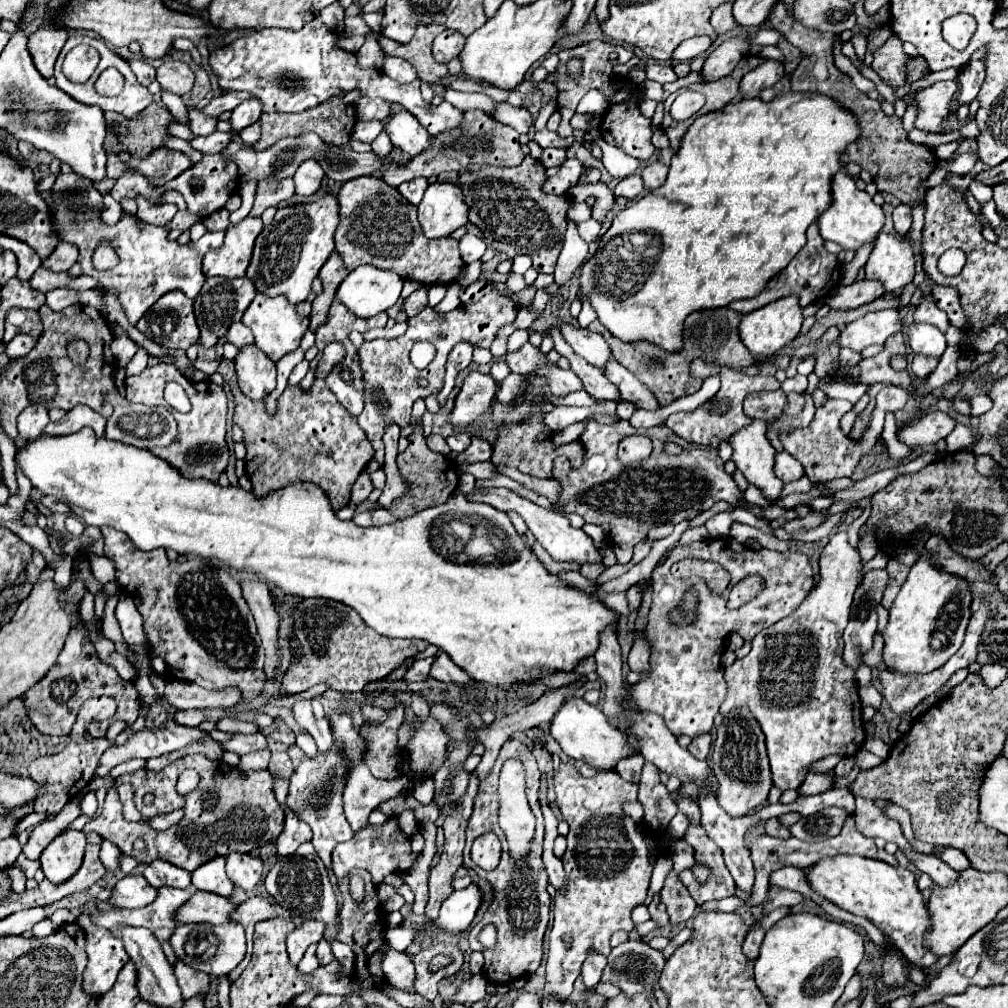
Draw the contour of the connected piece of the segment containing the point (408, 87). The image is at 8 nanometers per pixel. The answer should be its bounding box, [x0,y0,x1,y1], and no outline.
[210,16,462,136]

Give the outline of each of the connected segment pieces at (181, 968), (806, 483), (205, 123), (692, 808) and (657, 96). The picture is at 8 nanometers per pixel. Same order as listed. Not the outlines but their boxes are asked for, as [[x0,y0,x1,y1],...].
[[174,960,210,998],[782,476,814,498],[186,104,216,136],[678,798,700,824],[642,80,664,102]]

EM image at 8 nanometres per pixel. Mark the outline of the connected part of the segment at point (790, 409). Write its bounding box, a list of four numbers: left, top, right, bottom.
[766,392,816,452]

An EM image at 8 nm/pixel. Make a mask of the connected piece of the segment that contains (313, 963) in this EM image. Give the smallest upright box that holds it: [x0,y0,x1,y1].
[297,944,319,974]

